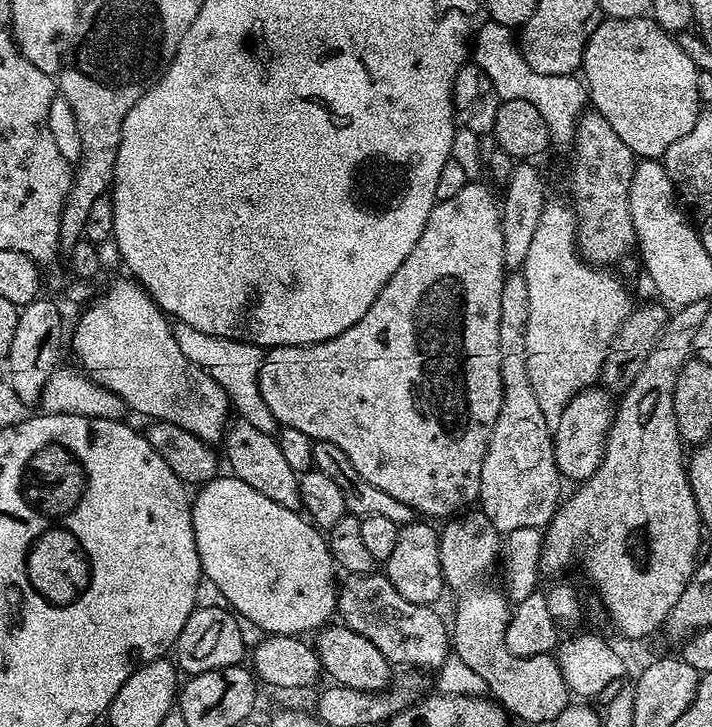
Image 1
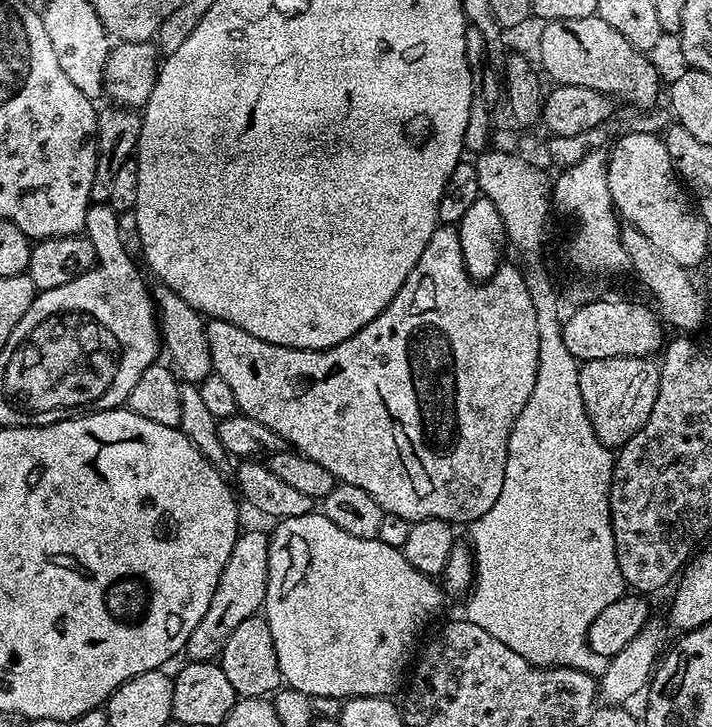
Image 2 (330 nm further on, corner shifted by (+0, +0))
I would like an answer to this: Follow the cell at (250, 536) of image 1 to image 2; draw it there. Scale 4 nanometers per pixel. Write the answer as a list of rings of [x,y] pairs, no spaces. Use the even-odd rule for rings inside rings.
[[[310,511],[305,516],[299,516],[298,518],[286,518],[279,521],[275,525],[276,529],[271,529],[268,538],[268,581],[266,582],[266,598],[264,599],[264,606],[262,609],[262,615],[264,621],[270,626],[270,634],[274,637],[274,654],[278,654],[278,666],[280,667],[281,681],[287,687],[298,690],[302,694],[313,698],[319,698],[319,696],[329,696],[330,699],[336,700],[335,702],[343,702],[348,699],[349,696],[388,696],[391,693],[391,688],[395,686],[396,679],[404,672],[404,663],[408,660],[408,651],[412,648],[412,643],[416,640],[416,635],[424,628],[424,623],[432,616],[432,611],[440,604],[440,596],[442,597],[442,588],[439,583],[433,577],[422,574],[418,570],[414,570],[414,566],[410,566],[410,562],[406,562],[403,551],[394,546],[386,546],[386,542],[381,540],[367,540],[366,538],[354,538],[354,534],[346,534],[346,530],[338,530],[338,526],[334,526],[334,522],[330,522],[330,518],[326,518],[322,514],[317,514],[315,511]]]

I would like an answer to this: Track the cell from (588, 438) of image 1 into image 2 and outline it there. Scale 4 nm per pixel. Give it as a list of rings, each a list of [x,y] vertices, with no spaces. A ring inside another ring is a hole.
[[[619,356],[618,358],[598,358],[586,360],[580,364],[578,386],[582,386],[582,402],[586,406],[586,414],[594,426],[594,434],[607,448],[618,450],[650,418],[650,410],[654,410],[654,398],[658,398],[658,382],[660,381],[660,366],[655,359],[646,356]]]

